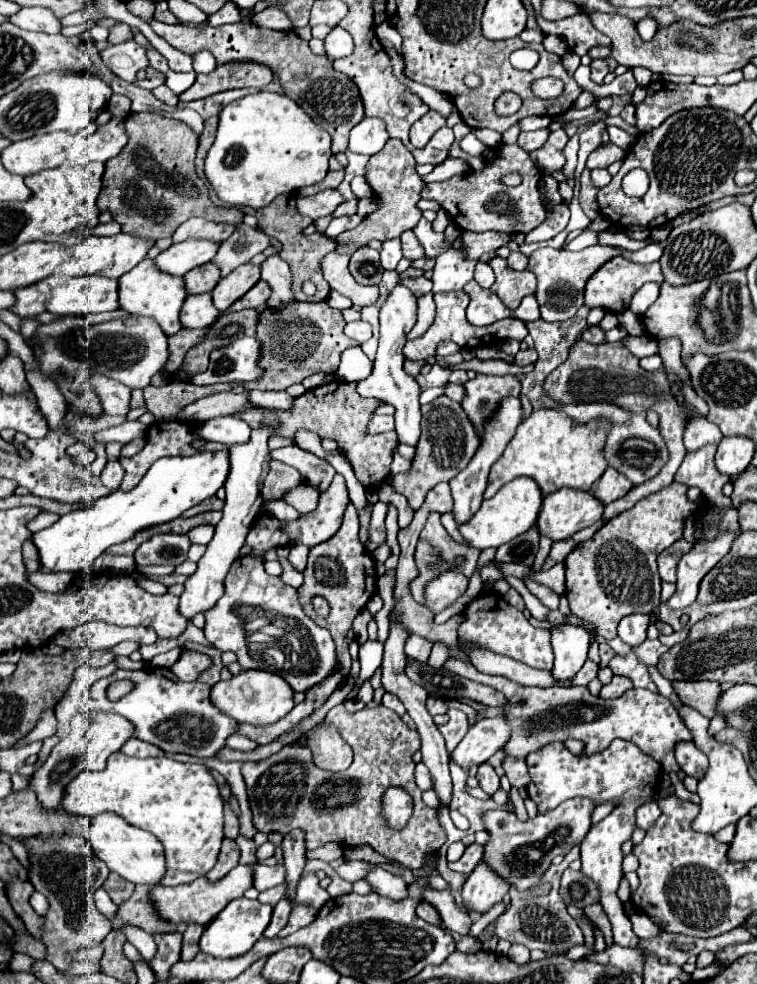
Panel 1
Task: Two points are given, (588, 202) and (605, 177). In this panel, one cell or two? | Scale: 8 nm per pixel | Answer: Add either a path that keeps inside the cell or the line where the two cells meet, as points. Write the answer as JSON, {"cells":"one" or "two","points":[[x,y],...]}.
{"cells":"two","points":[[589,170],[593,184],[595,184],[595,186],[597,186],[597,188],[600,189]]}

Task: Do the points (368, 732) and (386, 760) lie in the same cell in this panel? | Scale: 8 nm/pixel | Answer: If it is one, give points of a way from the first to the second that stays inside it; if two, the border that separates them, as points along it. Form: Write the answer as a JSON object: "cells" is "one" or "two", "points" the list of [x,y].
{"cells":"one","points":[[381,743]]}

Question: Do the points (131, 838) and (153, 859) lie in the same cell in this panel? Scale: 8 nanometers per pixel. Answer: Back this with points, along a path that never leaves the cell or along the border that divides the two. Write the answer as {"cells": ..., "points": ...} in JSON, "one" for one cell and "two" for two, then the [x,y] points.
{"cells":"one","points":[[141,852]]}

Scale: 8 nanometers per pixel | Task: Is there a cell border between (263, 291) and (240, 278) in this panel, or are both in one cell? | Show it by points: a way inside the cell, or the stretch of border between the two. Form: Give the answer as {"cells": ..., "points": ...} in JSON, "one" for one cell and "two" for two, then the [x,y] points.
{"cells":"two","points":[[221,313],[228,310],[234,302],[242,298],[261,279]]}

